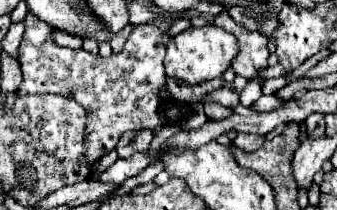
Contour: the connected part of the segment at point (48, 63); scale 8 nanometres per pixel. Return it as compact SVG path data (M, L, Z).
M27 16L27 28L19 48L19 62L23 70L23 84L19 94L61 94L73 98L87 108L87 142L85 160L97 164L101 156L115 148L125 132L143 128L159 130L165 122L159 120L157 108L165 106L159 98L159 90L165 86L163 58L165 46L161 42L161 30L151 24L139 24L129 34L125 50L111 54L109 58L93 56L85 50L61 48L53 40L53 28Z

